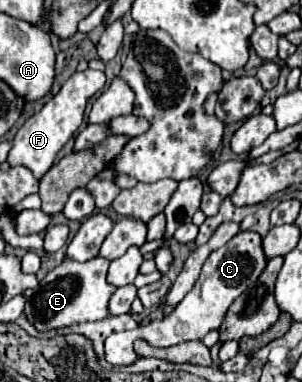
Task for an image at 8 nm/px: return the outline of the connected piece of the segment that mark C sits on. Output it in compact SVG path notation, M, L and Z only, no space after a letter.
M240 231L236 237L228 241L228 245L216 249L208 257L196 285L174 307L174 313L170 313L170 317L138 325L132 331L112 333L104 343L106 361L110 361L112 365L130 365L136 359L136 353L132 353L132 343L136 339L144 339L154 347L170 347L182 341L202 339L208 331L220 327L228 307L234 303L234 299L238 299L244 293L248 285L252 285L260 277L266 263L268 263L268 257L262 251L262 237L256 231Z

